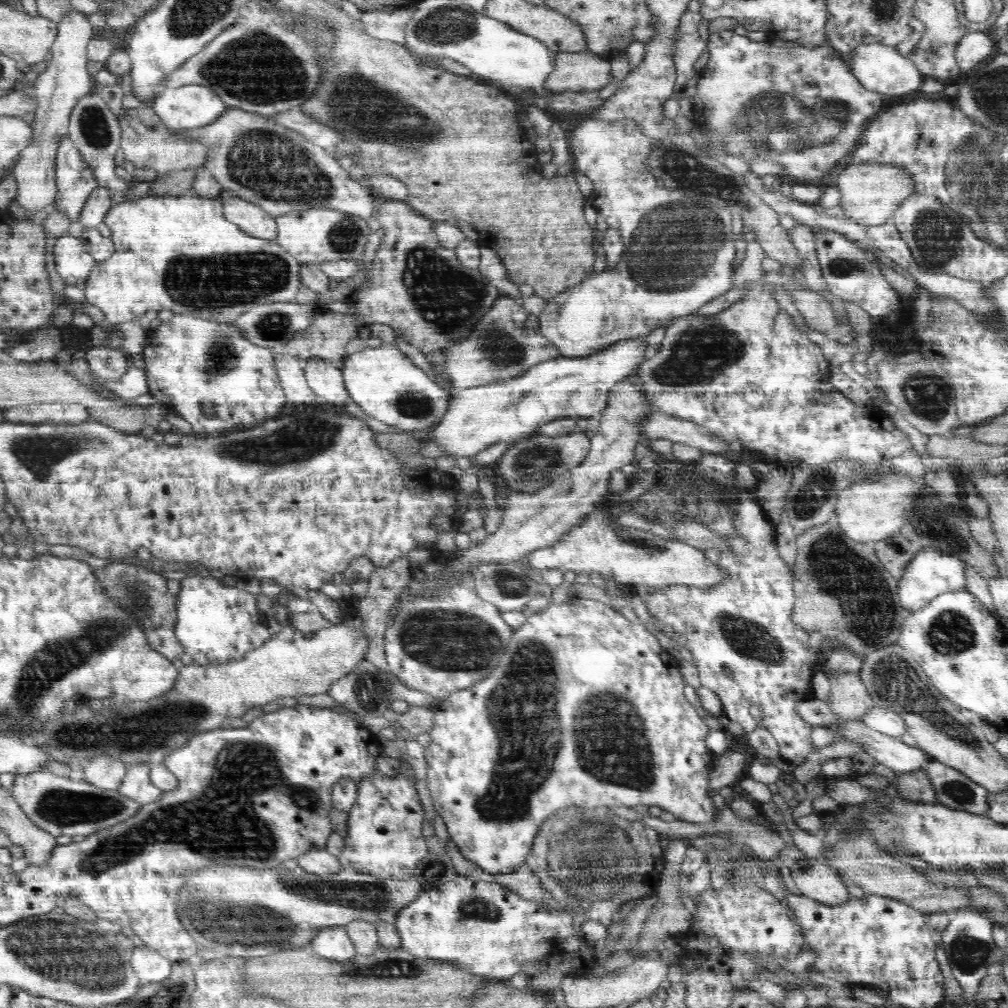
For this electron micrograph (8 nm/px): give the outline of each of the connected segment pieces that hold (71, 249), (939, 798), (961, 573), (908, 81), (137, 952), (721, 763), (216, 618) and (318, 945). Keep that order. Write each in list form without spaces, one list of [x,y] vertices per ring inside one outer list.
[[[60,236],[53,248],[55,269],[64,283],[83,286],[96,261],[84,250],[79,238]]]
[[[932,759],[925,771],[936,791],[936,803],[975,815],[984,815],[989,809],[989,790],[959,770]]]
[[[932,548],[920,549],[898,580],[899,604],[913,613],[928,606],[936,596],[940,596],[944,592],[968,592],[965,572],[964,563],[956,556],[943,554]]]
[[[881,43],[858,46],[851,55],[848,55],[846,62],[848,69],[852,71],[861,86],[882,95],[900,96],[900,94],[908,94],[908,92],[914,94],[914,92],[918,92],[918,88],[921,88],[923,84],[924,75],[918,71],[912,61],[902,56],[894,48]]]
[[[146,945],[131,950],[129,962],[142,985],[160,982],[170,976],[173,962]]]
[[[731,751],[718,755],[713,760],[708,772],[708,792],[706,795],[713,796],[715,792],[725,786],[731,786],[738,773],[744,770],[747,756],[738,751]]]
[[[195,573],[184,577],[181,585],[177,596],[174,633],[194,664],[220,666],[230,660],[238,660],[245,652],[258,648],[271,637],[263,611],[257,606],[256,595],[237,587],[224,586],[212,576],[202,577]]]
[[[343,926],[318,929],[316,936],[308,946],[314,953],[338,962],[352,960],[357,953],[347,930]]]

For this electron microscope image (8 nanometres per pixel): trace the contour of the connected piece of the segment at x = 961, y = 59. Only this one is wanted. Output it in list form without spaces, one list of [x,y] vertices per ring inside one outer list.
[[[972,29],[960,40],[956,51],[955,58],[962,72],[970,71],[977,64],[984,63],[986,58],[998,54],[992,34]]]

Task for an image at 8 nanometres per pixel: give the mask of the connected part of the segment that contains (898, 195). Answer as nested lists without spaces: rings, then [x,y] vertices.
[[[860,163],[848,165],[840,172],[836,187],[840,190],[840,216],[862,225],[881,225],[890,221],[894,211],[912,194],[915,184],[906,169],[898,169],[894,165],[884,163]]]

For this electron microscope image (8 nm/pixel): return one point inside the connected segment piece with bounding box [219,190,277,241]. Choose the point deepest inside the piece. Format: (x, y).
(251, 218)

